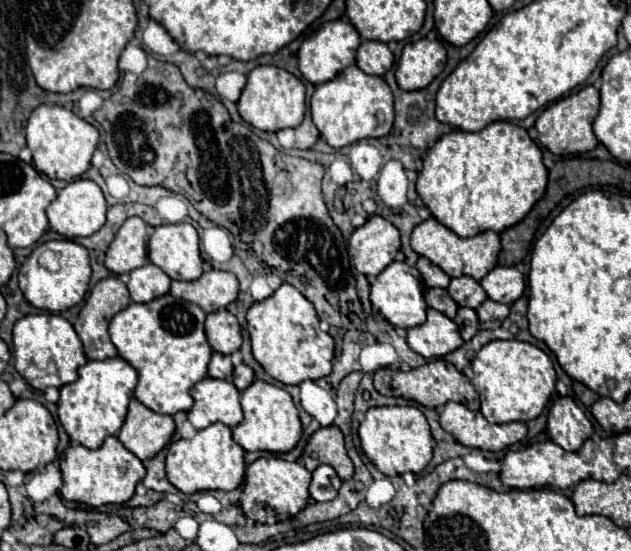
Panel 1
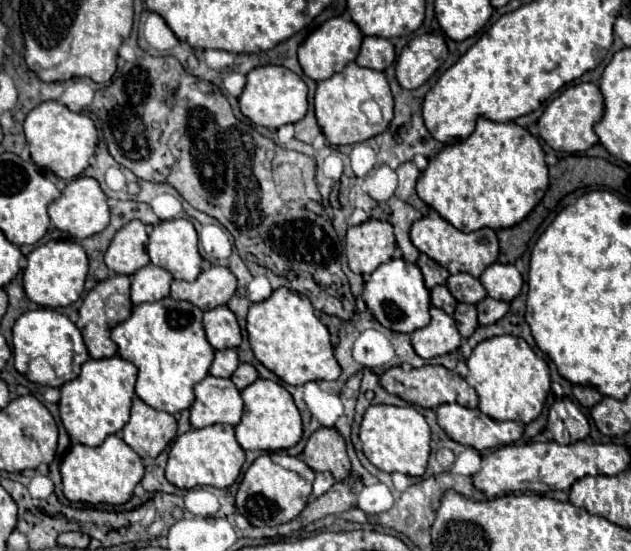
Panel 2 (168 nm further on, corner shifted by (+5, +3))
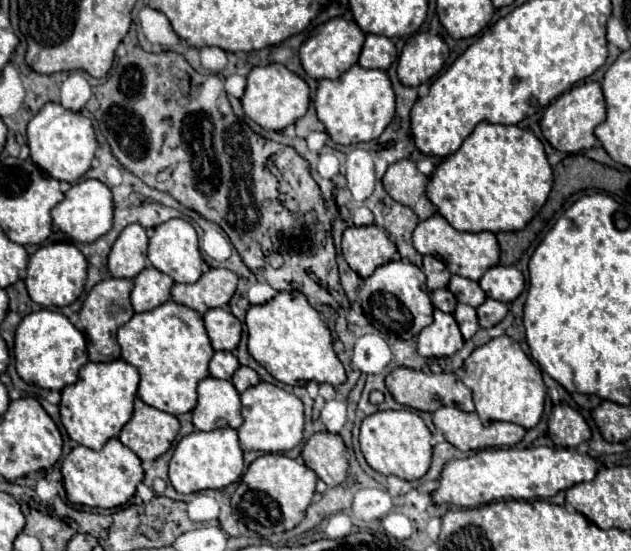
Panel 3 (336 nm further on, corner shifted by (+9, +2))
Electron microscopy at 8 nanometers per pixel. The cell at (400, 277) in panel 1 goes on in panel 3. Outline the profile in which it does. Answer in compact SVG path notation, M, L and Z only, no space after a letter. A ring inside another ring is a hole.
M408 260L378 266L374 274L364 280L358 296L362 302L364 316L382 334L392 334L402 340L414 340L422 328L432 324L434 306L426 288L426 276L418 266Z

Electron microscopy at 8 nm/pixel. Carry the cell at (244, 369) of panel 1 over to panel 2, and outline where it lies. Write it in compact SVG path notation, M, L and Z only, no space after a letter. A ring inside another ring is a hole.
M240 363L240 367L234 371L234 375L232 375L232 381L234 381L234 385L242 391L242 389L246 389L250 383L254 383L258 379L258 371L252 367L252 365L248 365L248 363Z

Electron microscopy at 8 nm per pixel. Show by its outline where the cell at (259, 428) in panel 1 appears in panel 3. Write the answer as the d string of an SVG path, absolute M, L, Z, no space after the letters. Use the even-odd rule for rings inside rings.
M258 382L256 386L240 394L240 398L242 398L244 424L238 428L238 438L240 438L240 448L244 452L248 450L286 452L302 442L304 408L302 408L302 402L294 394L282 390L276 384Z

